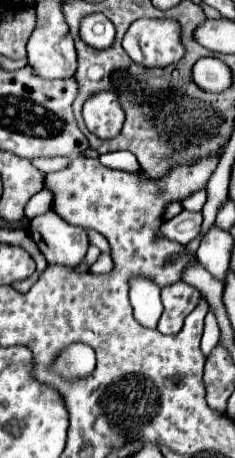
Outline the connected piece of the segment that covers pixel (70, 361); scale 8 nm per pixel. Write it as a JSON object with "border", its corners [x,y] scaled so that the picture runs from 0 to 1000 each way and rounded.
{"border":[[[315,749],[272,762],[272,771],[230,788],[221,806],[281,828],[315,828],[315,823],[366,823],[374,814],[391,814],[400,797],[409,797],[409,779],[391,758]]]}

